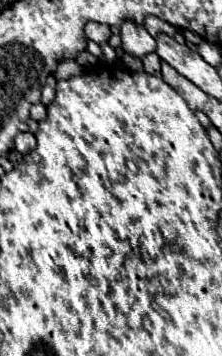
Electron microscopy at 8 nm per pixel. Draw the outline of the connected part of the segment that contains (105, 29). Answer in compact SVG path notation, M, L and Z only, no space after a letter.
M87 22L85 24L85 34L87 34L89 40L95 40L97 44L103 44L103 42L109 40L111 30L109 30L109 26L99 24L99 22Z

